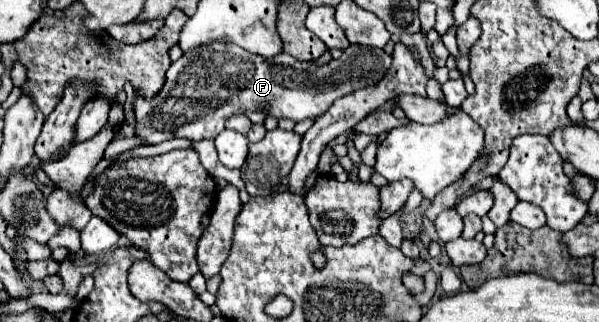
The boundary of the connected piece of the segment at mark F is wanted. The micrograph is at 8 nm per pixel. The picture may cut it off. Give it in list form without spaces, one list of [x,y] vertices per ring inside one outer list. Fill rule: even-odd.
[[[207,43],[171,63],[165,83],[153,99],[135,101],[137,139],[145,145],[157,145],[177,137],[191,141],[215,139],[231,115],[247,115],[251,111],[261,111],[277,119],[285,117],[295,123],[315,119],[335,99],[379,83],[389,67],[391,55],[375,47],[349,45],[339,59],[331,59],[327,65],[315,65],[287,53],[263,61],[261,55],[251,55],[251,51],[233,43]]]

